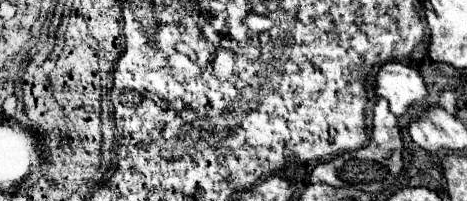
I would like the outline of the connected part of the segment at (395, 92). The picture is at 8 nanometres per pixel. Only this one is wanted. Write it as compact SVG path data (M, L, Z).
M388 62L378 72L376 94L390 102L392 114L402 116L428 96L428 84L416 68L402 62Z

